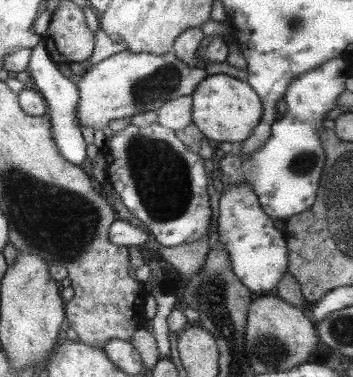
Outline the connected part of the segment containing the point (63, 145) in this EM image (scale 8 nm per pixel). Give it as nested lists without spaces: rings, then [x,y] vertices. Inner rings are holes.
[[[45,39],[33,49],[33,59],[30,63],[29,70],[31,73],[31,84],[36,86],[47,99],[50,109],[49,116],[51,121],[53,121],[53,127],[55,127],[55,139],[57,139],[59,149],[63,151],[63,155],[74,166],[80,166],[87,159],[87,153],[85,151],[87,144],[83,140],[82,129],[79,128],[77,114],[75,114],[75,111],[78,109],[78,102],[80,101],[79,86],[59,69],[59,64],[51,57],[51,51],[49,51]]]

